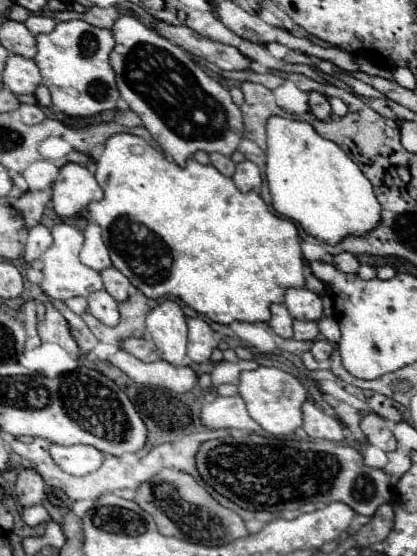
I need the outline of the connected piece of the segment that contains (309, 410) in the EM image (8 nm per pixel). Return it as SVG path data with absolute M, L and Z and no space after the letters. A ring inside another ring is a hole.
M305 400L303 404L303 430L313 440L343 440L343 426L325 410L317 408L313 400Z

